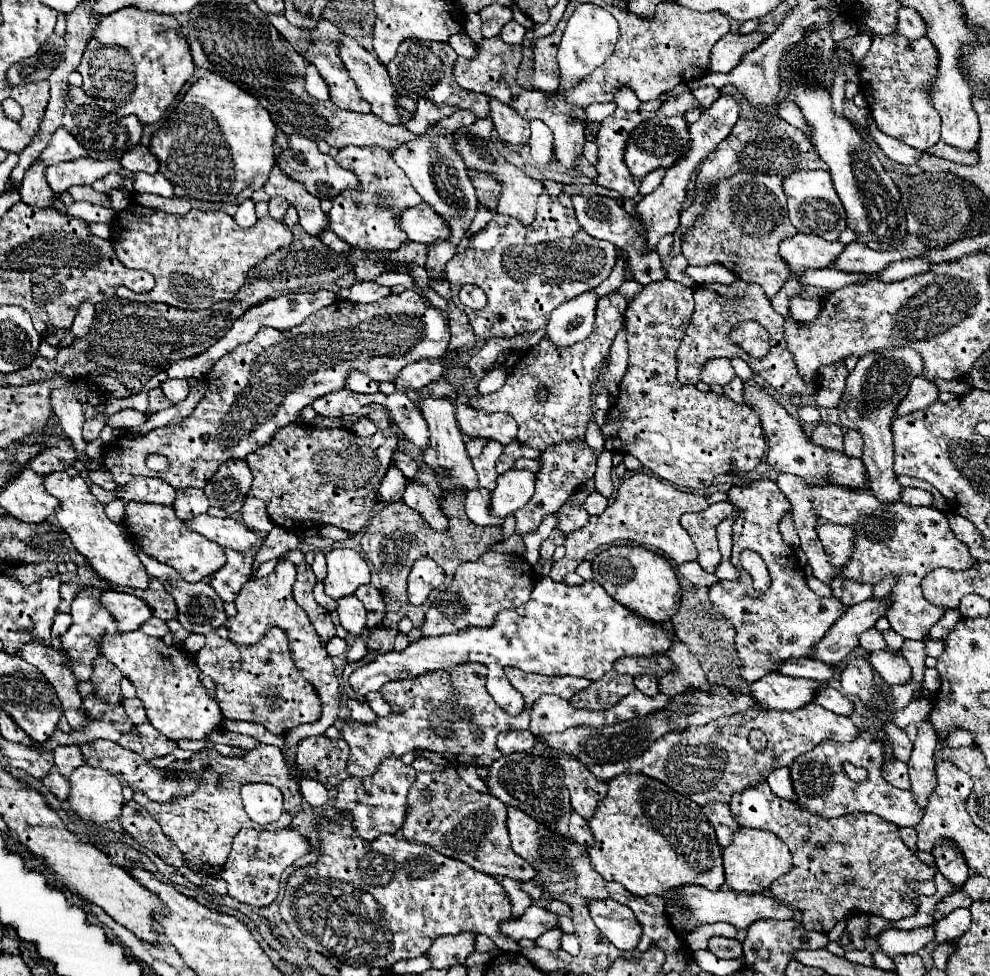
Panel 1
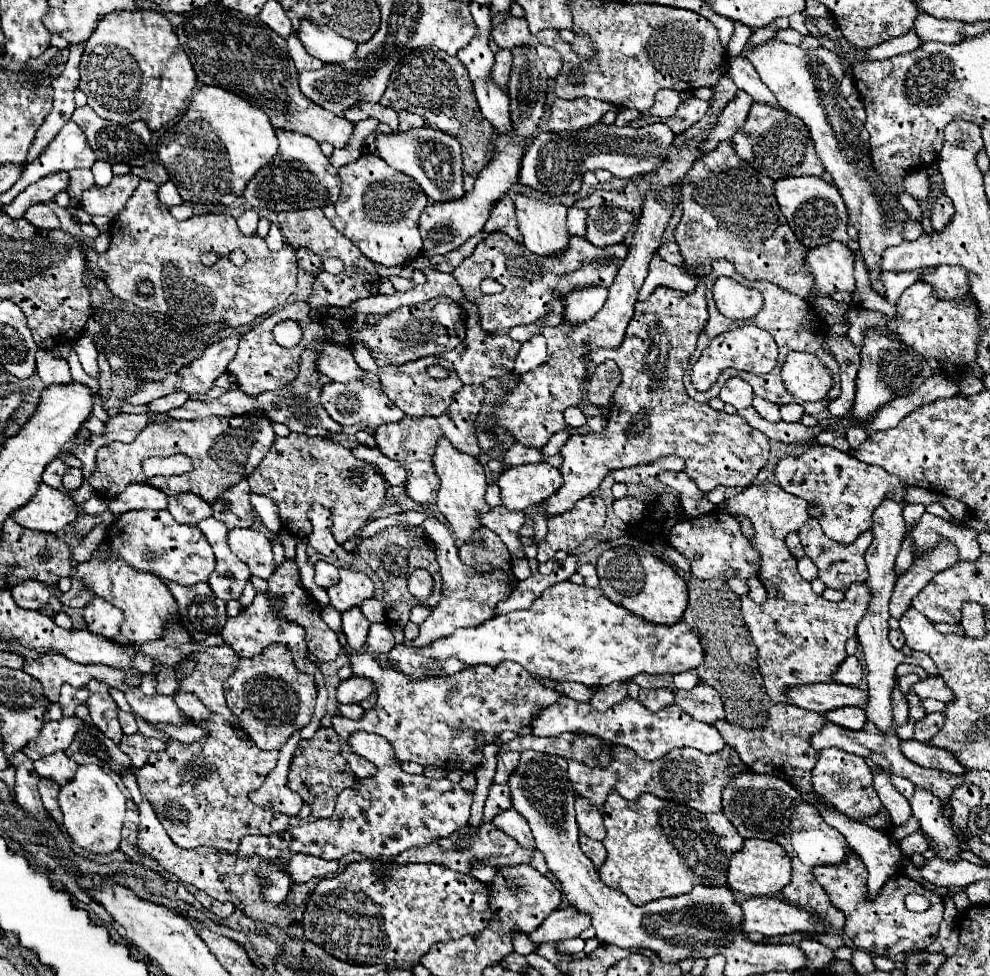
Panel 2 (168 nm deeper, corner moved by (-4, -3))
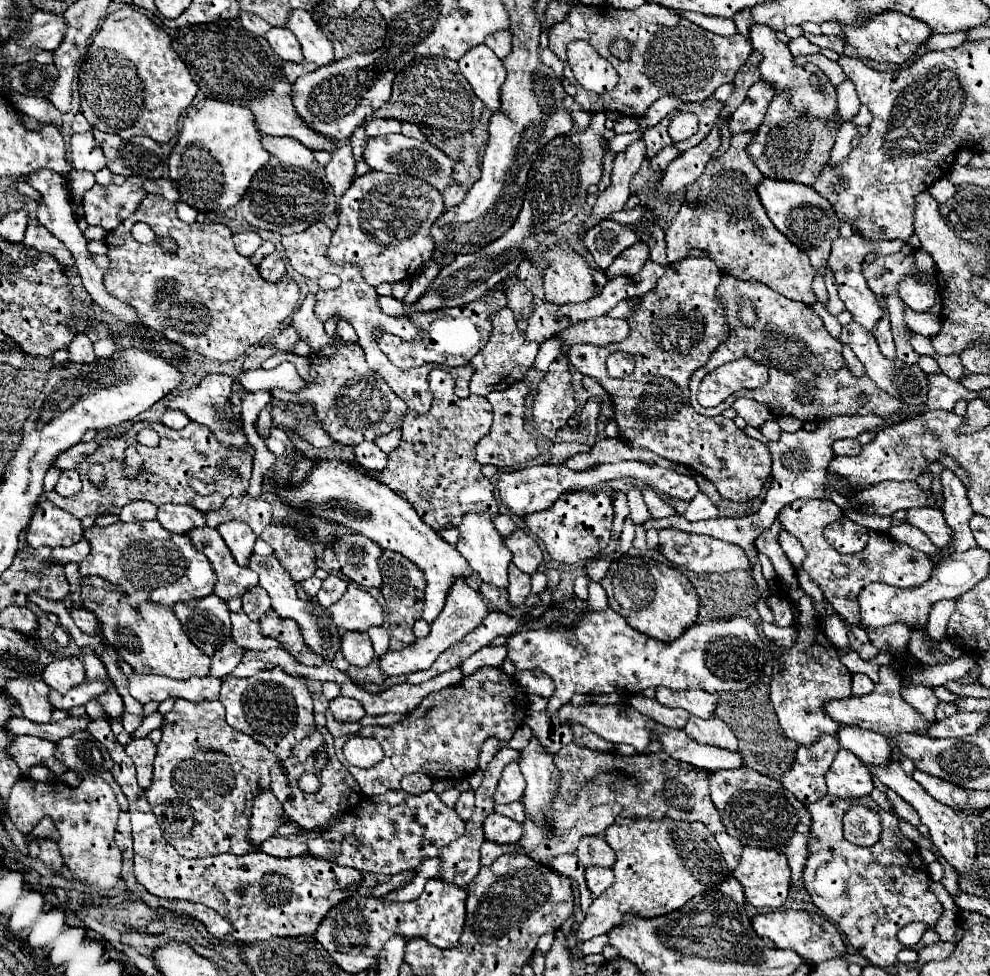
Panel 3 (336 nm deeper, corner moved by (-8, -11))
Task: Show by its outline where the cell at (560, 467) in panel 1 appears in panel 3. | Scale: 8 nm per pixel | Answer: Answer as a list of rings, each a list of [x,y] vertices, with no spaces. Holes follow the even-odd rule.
[[[687,256],[675,264],[669,264],[667,272],[659,278],[657,286],[641,298],[641,308],[627,318],[631,326],[627,340],[623,340],[621,344],[609,344],[609,348],[577,344],[569,352],[569,360],[573,358],[571,362],[581,374],[593,378],[607,390],[607,394],[613,400],[619,438],[623,438],[629,448],[645,448],[661,458],[683,464],[711,480],[725,500],[747,502],[761,492],[767,476],[771,474],[769,450],[763,442],[753,440],[741,428],[737,428],[733,420],[727,420],[723,416],[697,414],[685,398],[685,382],[689,382],[689,376],[699,366],[707,364],[713,348],[727,340],[729,334],[729,328],[725,328],[725,316],[721,316],[721,306],[715,302],[715,288],[719,286],[719,280],[721,272],[711,258]],[[617,350],[625,350],[635,358],[635,370],[625,378],[609,378],[605,368],[607,356]]]

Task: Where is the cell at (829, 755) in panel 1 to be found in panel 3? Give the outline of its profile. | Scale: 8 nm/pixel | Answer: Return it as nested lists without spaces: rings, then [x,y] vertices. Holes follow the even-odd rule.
[[[839,750],[829,772],[827,792],[837,798],[863,798],[873,790],[873,776],[867,766],[849,750]]]

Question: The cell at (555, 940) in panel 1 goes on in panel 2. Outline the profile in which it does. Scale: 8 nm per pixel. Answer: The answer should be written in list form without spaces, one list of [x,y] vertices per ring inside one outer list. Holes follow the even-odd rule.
[[[571,938],[571,940],[563,940],[557,950],[561,954],[575,954],[575,952],[581,952],[583,946],[585,946],[585,940],[583,938]]]

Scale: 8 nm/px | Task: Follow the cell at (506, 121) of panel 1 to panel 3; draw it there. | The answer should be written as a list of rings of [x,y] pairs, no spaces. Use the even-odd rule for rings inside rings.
[[[485,44],[471,48],[469,54],[465,54],[459,60],[461,74],[471,84],[477,98],[491,110],[499,112],[501,108],[501,84],[505,82],[505,68],[503,62],[489,52]]]

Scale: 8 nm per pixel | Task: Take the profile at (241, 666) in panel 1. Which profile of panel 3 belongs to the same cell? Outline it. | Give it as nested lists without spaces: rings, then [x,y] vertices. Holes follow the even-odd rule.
[[[279,666],[257,672],[251,678],[225,678],[219,702],[225,706],[231,728],[253,736],[281,760],[289,758],[291,750],[317,730],[313,722],[313,698],[305,678],[291,676]]]

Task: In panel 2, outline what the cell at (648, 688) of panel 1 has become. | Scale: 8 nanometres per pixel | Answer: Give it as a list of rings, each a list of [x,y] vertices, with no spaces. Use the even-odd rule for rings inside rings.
[[[661,688],[661,690],[641,690],[639,692],[639,702],[645,708],[657,712],[657,710],[667,708],[667,706],[673,704],[673,692],[665,690],[665,688]]]

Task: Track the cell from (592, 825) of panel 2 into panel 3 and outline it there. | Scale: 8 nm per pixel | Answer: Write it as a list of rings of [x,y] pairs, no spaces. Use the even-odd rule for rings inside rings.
[[[583,836],[579,840],[577,856],[579,856],[583,866],[597,864],[597,866],[609,866],[611,868],[613,860],[615,860],[615,852],[611,850],[611,846],[605,842],[603,836]]]

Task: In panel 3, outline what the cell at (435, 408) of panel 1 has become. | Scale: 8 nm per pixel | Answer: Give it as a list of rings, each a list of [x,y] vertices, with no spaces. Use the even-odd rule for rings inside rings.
[[[467,512],[461,520],[461,524],[457,526],[459,530],[459,542],[457,542],[457,550],[461,552],[461,556],[465,556],[465,560],[469,562],[469,566],[481,576],[483,582],[489,582],[493,586],[507,586],[507,568],[511,564],[511,552],[505,548],[501,534],[497,532],[493,520],[489,514],[481,512]]]

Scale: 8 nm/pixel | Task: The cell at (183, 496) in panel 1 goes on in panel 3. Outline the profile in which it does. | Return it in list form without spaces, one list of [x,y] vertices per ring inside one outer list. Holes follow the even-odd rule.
[[[165,504],[159,508],[157,520],[161,522],[161,526],[165,526],[165,530],[169,530],[173,534],[187,534],[189,530],[207,524],[205,514],[189,504],[185,504],[185,506]]]

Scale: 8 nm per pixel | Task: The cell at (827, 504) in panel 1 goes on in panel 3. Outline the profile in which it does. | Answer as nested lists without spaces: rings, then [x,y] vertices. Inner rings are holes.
[[[913,508],[909,510],[909,522],[921,528],[937,548],[945,548],[945,544],[949,544],[949,536],[953,536],[939,508]]]

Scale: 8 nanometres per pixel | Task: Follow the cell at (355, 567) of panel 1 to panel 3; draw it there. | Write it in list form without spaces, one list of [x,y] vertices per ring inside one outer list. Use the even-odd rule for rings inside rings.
[[[349,584],[345,596],[331,608],[333,622],[341,630],[365,632],[369,626],[379,626],[383,622],[381,604],[363,588]]]

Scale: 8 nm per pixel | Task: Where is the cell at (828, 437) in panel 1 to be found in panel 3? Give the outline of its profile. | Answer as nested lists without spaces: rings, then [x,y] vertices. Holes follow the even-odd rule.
[[[845,438],[845,440],[837,440],[833,444],[833,454],[835,456],[857,456],[857,452],[861,452],[861,444],[857,440]]]

